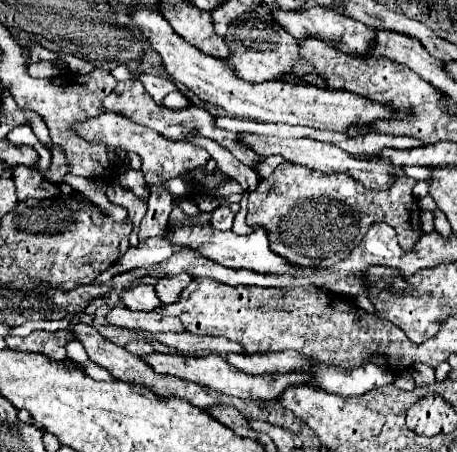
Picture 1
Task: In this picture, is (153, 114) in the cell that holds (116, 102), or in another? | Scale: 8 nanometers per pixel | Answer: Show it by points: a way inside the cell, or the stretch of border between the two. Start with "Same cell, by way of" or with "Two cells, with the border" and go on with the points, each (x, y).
Same cell, by way of (156, 114)

